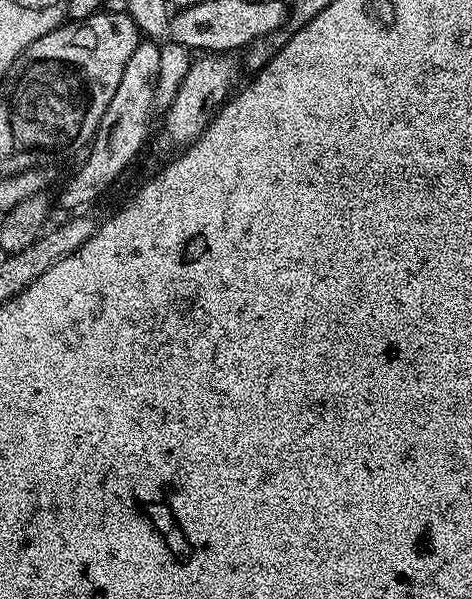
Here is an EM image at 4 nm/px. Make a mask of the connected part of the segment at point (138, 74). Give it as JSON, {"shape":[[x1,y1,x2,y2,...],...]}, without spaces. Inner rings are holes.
{"shape":[[154,39,139,40,136,51,132,51,128,63,124,63,124,75,120,75,120,84,116,87,116,95,112,95,112,103,108,103,108,111,104,111,104,119,100,119,94,140,88,146,86,158,82,166,75,171,62,189,58,201,66,211,82,211,85,205,98,201,118,181,118,176,133,161,150,133,150,112,156,109,158,96,158,72,162,50]]}

